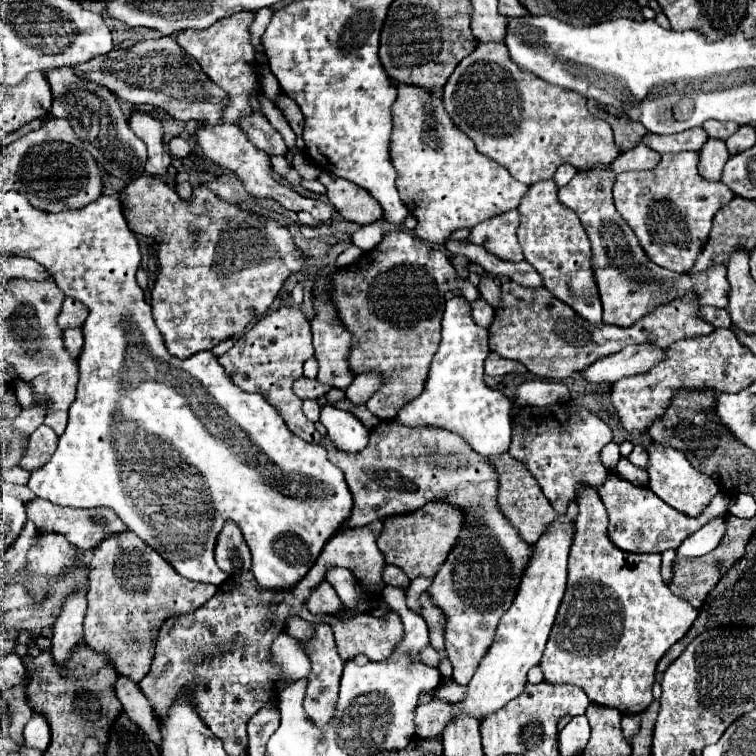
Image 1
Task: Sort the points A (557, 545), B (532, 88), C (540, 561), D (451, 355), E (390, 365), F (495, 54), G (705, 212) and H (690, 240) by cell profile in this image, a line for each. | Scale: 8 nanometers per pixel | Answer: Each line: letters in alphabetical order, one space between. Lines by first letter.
A C
B F
D
E
G H

